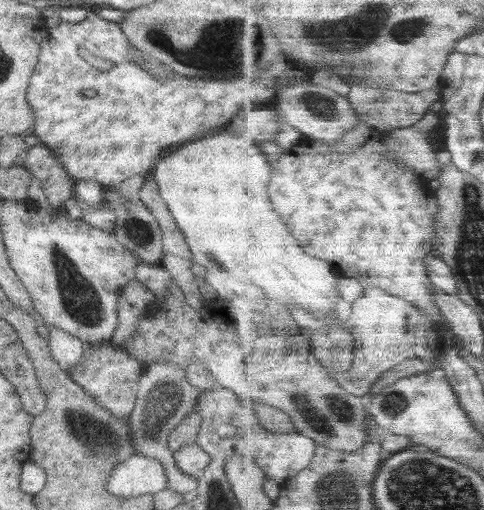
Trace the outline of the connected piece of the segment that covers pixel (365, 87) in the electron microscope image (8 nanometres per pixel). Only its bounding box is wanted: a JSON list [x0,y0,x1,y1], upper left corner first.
[347,82,441,131]

